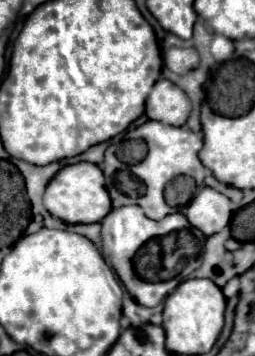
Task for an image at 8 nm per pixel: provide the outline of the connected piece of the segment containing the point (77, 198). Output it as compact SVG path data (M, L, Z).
M74 163L62 167L44 191L44 207L64 223L96 223L110 213L110 196L105 187L106 179L94 163Z

